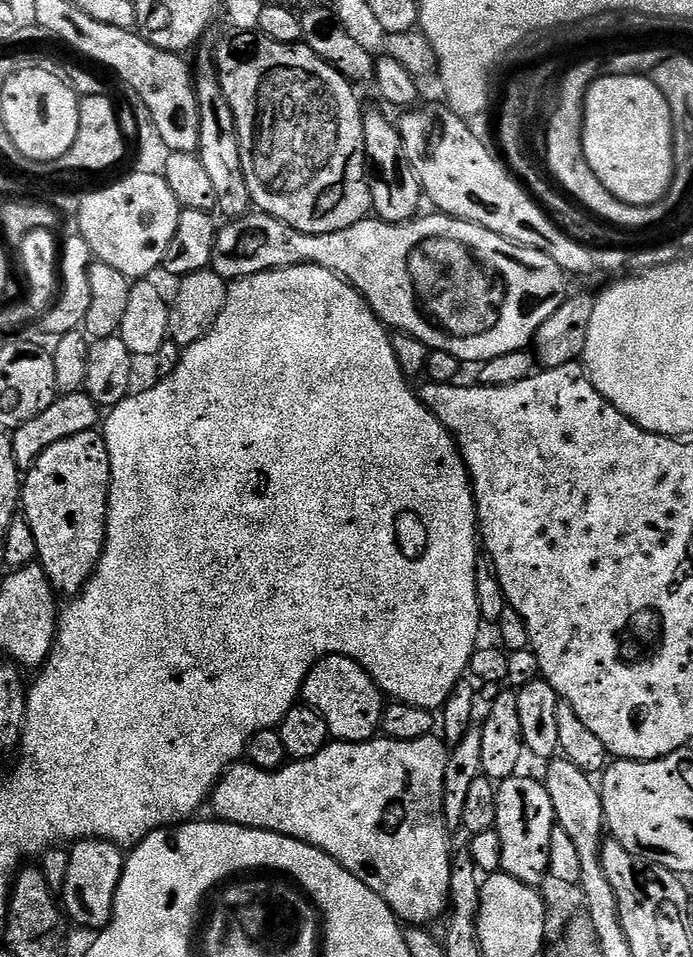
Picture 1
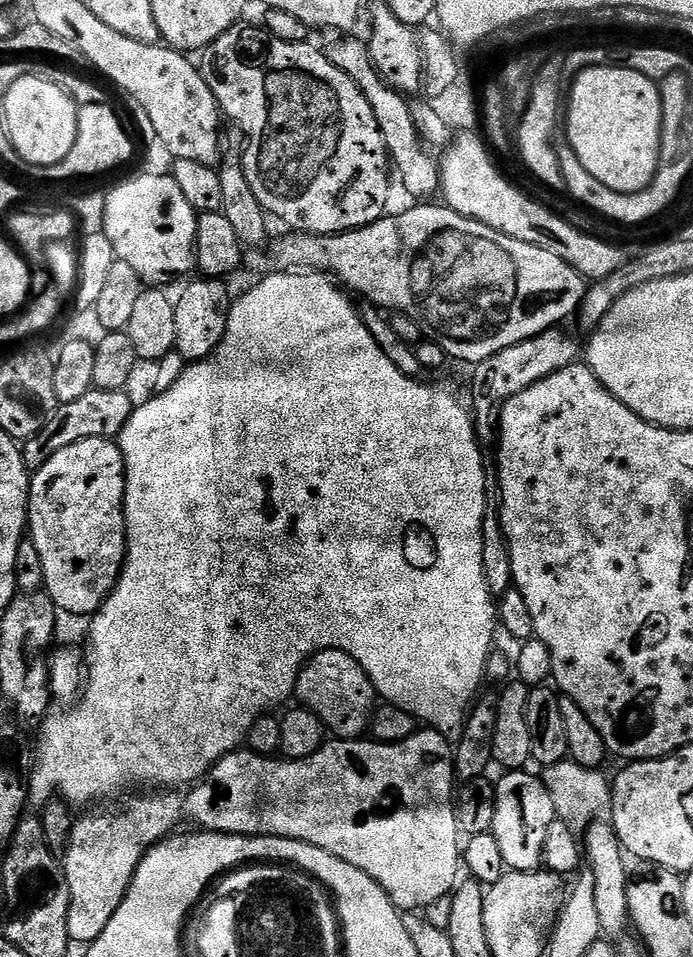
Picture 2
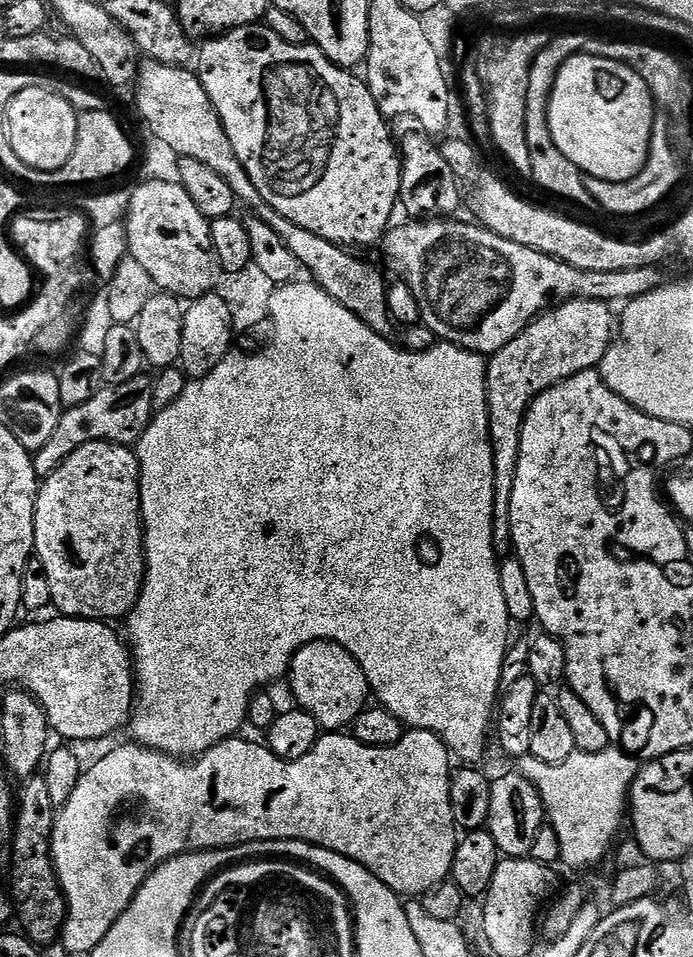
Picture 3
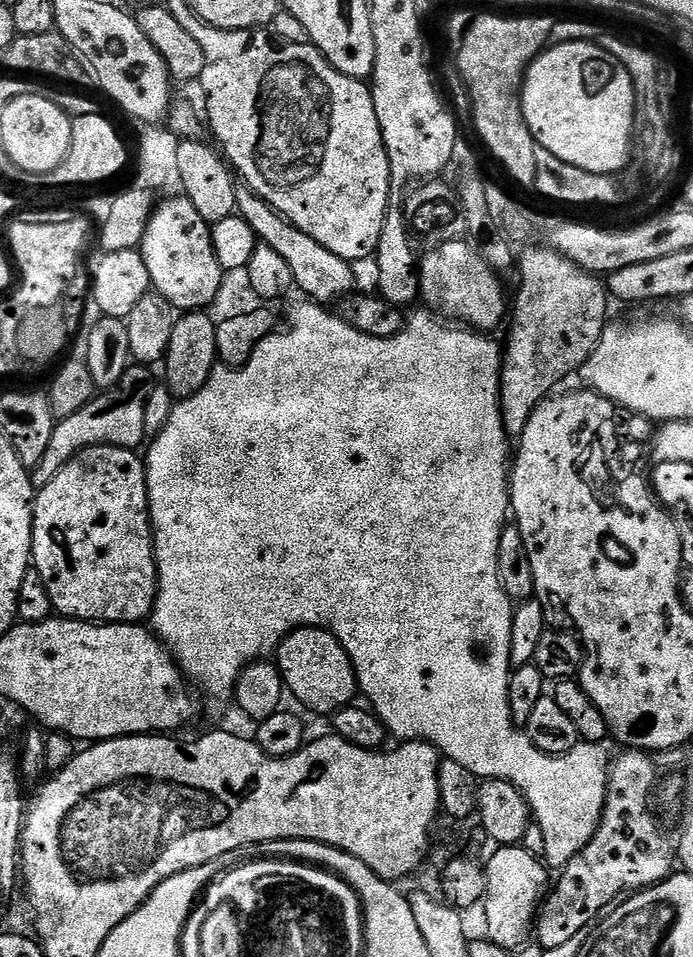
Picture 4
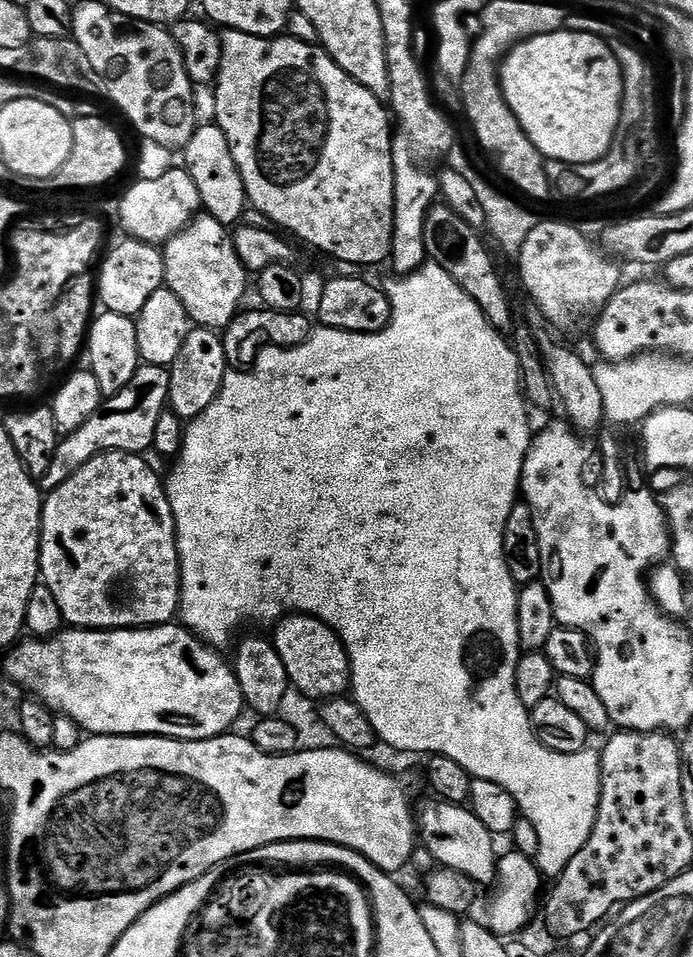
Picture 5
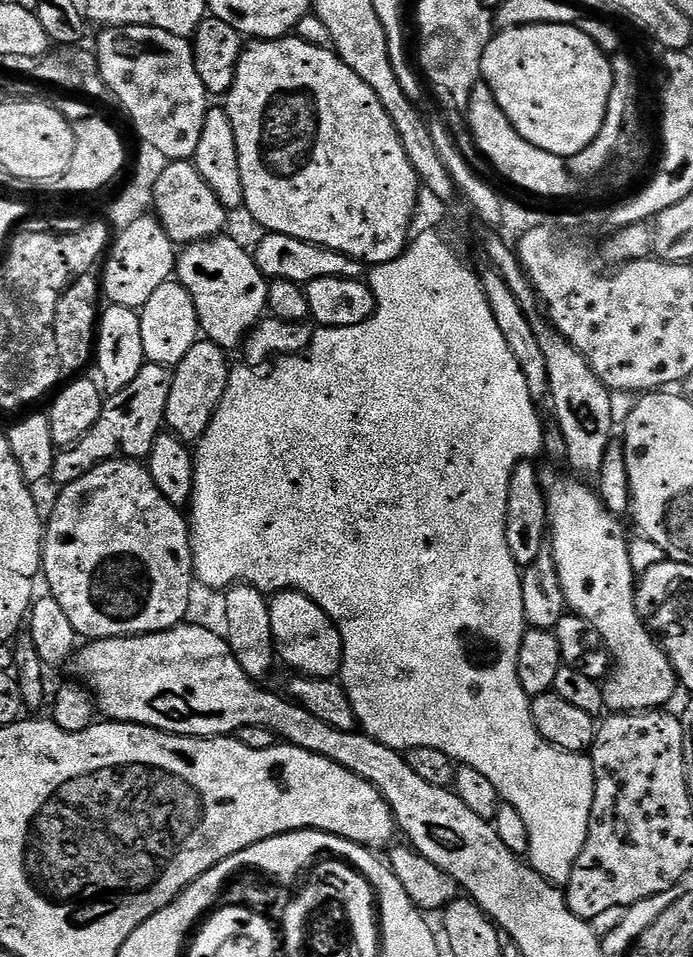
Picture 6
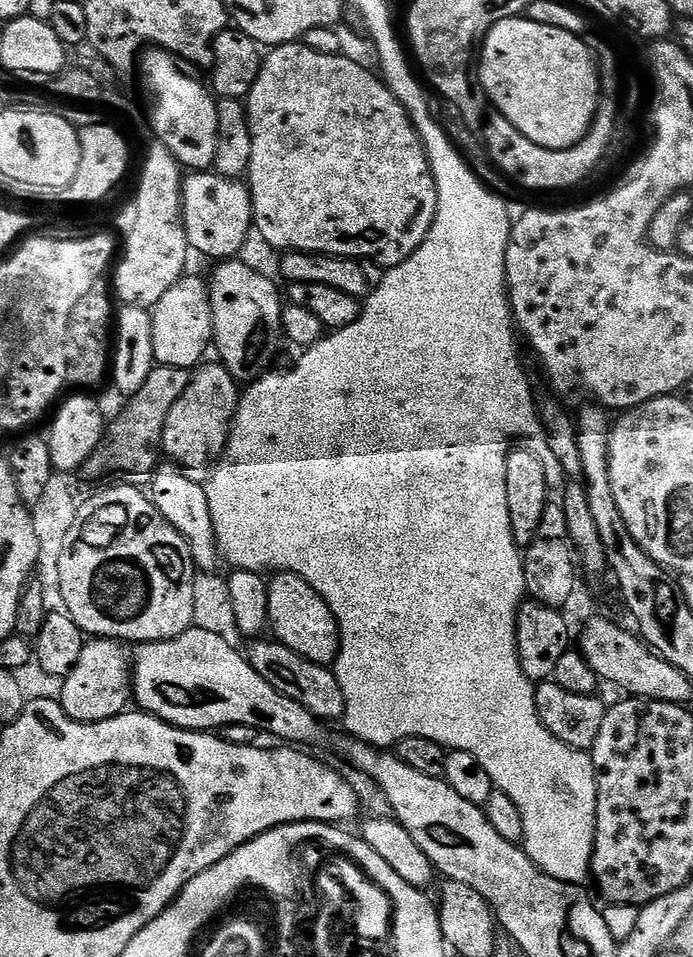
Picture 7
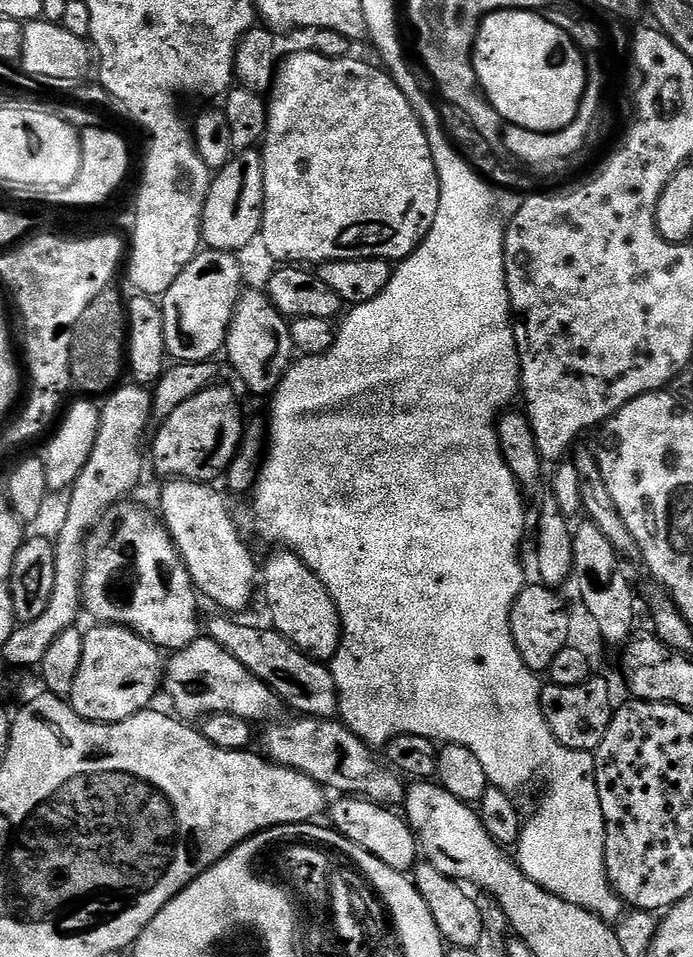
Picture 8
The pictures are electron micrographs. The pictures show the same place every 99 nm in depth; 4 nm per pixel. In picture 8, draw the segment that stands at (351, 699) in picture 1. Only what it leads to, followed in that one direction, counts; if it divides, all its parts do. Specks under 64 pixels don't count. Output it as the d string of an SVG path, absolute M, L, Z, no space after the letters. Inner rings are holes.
M273 552L276 553L262 564L262 596L264 592L265 598L268 599L266 611L271 619L271 627L312 660L331 662L336 656L342 633L340 615L330 594L293 552Z

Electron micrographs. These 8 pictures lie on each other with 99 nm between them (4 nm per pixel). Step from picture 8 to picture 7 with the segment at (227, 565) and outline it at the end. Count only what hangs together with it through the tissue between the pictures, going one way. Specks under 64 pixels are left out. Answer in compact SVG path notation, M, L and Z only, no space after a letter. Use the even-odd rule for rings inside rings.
M161 463L156 471L151 473L152 488L150 487L150 495L154 506L162 514L162 518L166 518L166 522L170 522L170 526L174 526L174 530L178 530L178 534L182 534L182 538L186 538L197 569L201 573L215 573L217 571L216 563L221 563L222 557L216 549L216 535L214 534L214 522L210 516L210 502L206 502L206 490L203 483L199 479L196 481L192 476L195 475L189 474L179 464Z

